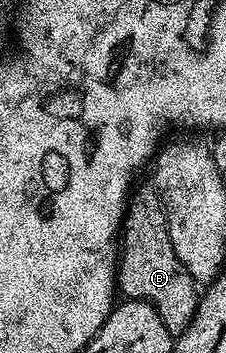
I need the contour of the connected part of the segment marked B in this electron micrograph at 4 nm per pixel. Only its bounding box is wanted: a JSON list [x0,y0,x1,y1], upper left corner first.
[116,189,199,333]

